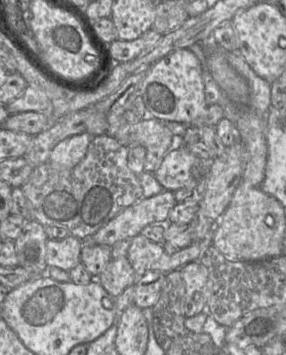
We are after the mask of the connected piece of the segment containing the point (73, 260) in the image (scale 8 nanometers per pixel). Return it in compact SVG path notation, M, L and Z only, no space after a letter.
M74 236L62 240L48 240L46 244L46 264L69 271L81 263L84 242Z

